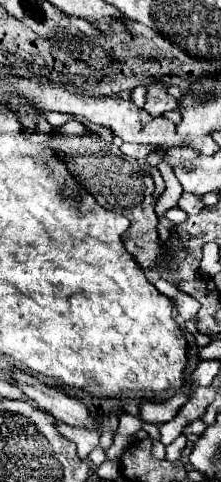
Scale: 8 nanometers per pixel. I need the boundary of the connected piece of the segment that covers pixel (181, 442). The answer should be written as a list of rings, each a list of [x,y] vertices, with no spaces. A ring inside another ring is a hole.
[[[182,433],[174,443],[170,443],[168,447],[166,447],[166,459],[168,461],[178,461],[180,459],[180,451],[186,447],[186,435]]]

